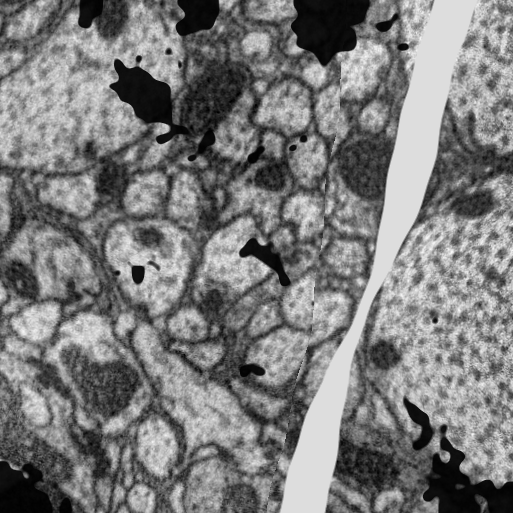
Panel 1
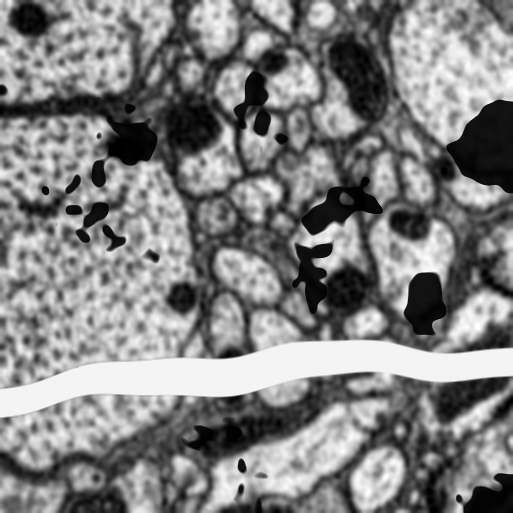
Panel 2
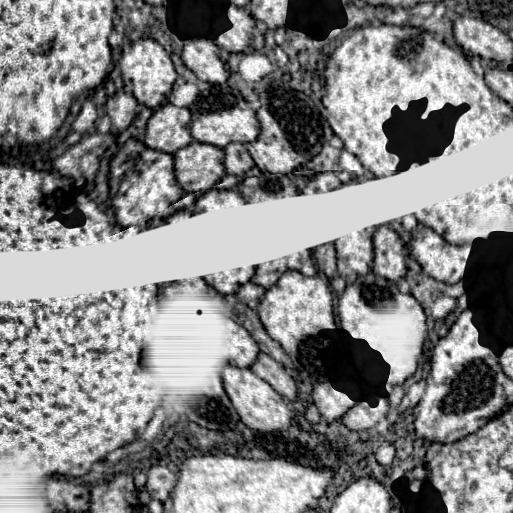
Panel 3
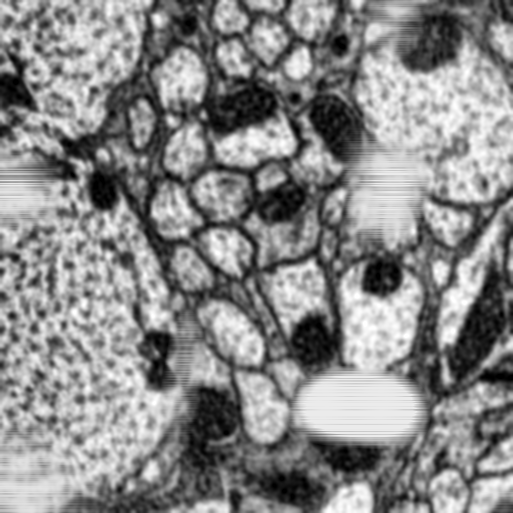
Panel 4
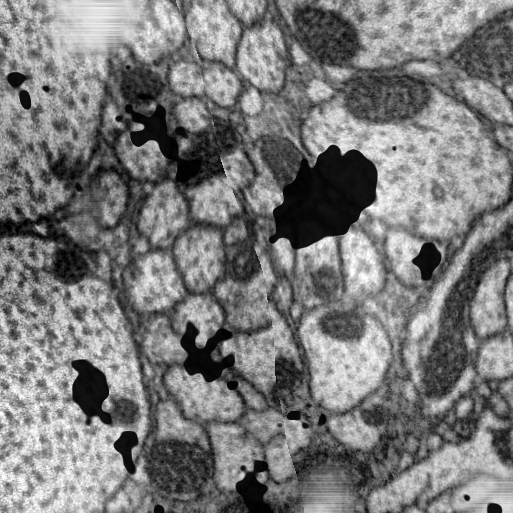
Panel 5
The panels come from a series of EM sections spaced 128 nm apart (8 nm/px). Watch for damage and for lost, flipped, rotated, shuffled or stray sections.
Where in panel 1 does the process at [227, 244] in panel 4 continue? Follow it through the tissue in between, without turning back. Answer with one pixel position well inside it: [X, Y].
[309, 213]

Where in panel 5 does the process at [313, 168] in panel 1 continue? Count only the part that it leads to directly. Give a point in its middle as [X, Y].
[201, 256]

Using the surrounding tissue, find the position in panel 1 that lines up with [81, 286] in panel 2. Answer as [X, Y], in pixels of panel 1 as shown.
[482, 345]

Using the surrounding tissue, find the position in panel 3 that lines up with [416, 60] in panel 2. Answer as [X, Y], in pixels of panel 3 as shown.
[349, 91]

